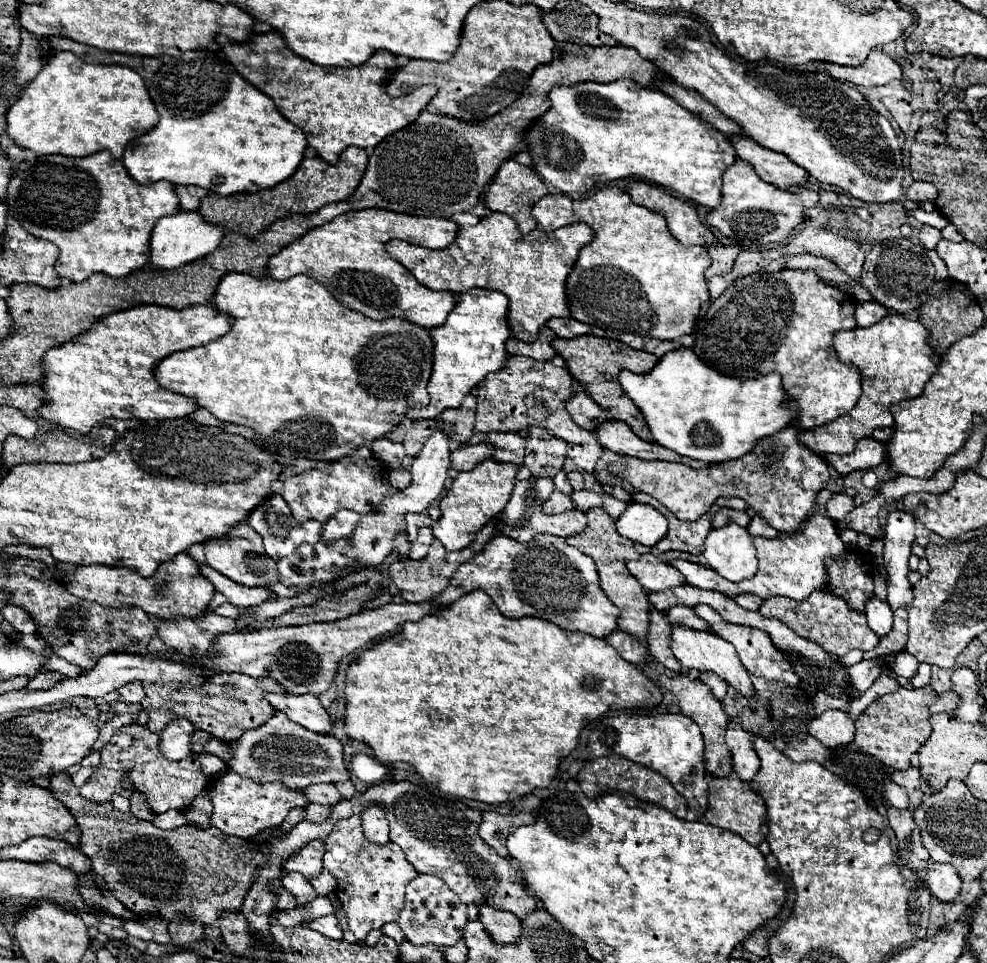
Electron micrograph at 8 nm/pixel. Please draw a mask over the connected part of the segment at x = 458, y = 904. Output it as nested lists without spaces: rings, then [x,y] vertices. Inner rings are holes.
[[[417,875],[413,881],[409,881],[405,889],[405,907],[399,913],[399,927],[405,933],[405,939],[413,945],[439,945],[449,947],[455,945],[463,937],[463,929],[467,923],[467,907],[465,903],[447,889],[445,881],[433,877],[433,875]]]

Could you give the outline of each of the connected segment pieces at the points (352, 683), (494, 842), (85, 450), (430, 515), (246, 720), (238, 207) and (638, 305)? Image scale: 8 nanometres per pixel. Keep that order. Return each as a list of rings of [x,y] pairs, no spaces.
[[[473,591],[457,599],[453,605],[445,607],[445,611],[423,617],[421,621],[405,623],[399,633],[375,643],[371,649],[365,651],[363,659],[355,659],[347,667],[345,733],[357,741],[367,743],[373,749],[375,757],[385,765],[397,763],[397,761],[409,763],[411,767],[417,769],[419,777],[427,785],[433,785],[447,795],[475,799],[483,803],[503,803],[503,801],[523,797],[537,787],[547,787],[557,773],[559,761],[577,747],[579,731],[583,729],[587,721],[601,717],[613,709],[657,707],[659,703],[661,703],[661,691],[655,687],[655,683],[649,681],[633,663],[627,663],[611,645],[607,645],[605,639],[595,639],[595,637],[579,633],[579,643],[577,643],[571,639],[571,633],[563,631],[561,627],[549,621],[537,619],[537,617],[521,617],[521,619],[503,617],[487,593]]]
[[[483,811],[481,813],[481,823],[479,823],[479,837],[489,843],[497,855],[509,857],[505,841],[507,837],[521,825],[531,825],[535,823],[533,815],[527,813],[515,813],[515,815],[501,815],[493,811]]]
[[[101,427],[97,439],[91,439],[91,441],[81,441],[81,439],[77,439],[65,431],[57,431],[57,429],[43,431],[33,441],[25,441],[23,437],[9,435],[5,439],[5,447],[3,447],[5,467],[13,467],[19,463],[77,463],[77,461],[105,457],[109,453],[115,437],[117,437],[117,433],[113,427]]]
[[[437,505],[429,507],[425,513],[407,513],[405,521],[407,521],[407,529],[409,533],[419,531],[423,525],[433,525],[433,521],[439,517],[439,509]]]
[[[229,673],[225,677],[209,677],[205,685],[153,685],[145,683],[145,699],[141,701],[141,707],[149,715],[147,727],[153,733],[159,733],[167,721],[173,721],[175,717],[183,717],[195,725],[195,729],[203,729],[211,733],[213,737],[229,743],[237,741],[243,731],[255,729],[263,725],[275,709],[265,701],[263,693],[285,693],[285,689],[269,679],[269,677],[249,677],[243,673]]]
[[[347,147],[335,165],[329,165],[319,157],[311,157],[311,159],[305,157],[301,165],[297,167],[297,171],[275,187],[261,189],[255,193],[247,193],[247,191],[235,193],[227,197],[209,193],[199,207],[199,213],[211,223],[225,225],[227,231],[237,231],[243,235],[257,235],[259,231],[265,231],[277,219],[285,219],[295,213],[303,213],[303,215],[315,213],[323,205],[345,201],[361,183],[365,169],[367,169],[367,153],[361,147]]]
[[[619,187],[599,189],[587,199],[545,195],[533,205],[531,215],[543,231],[555,231],[559,227],[583,221],[589,223],[595,233],[593,241],[581,249],[577,263],[567,277],[567,305],[573,319],[591,327],[601,327],[611,339],[617,339],[621,333],[637,333],[641,337],[673,341],[693,331],[701,303],[709,301],[703,271],[711,259],[705,247],[683,247],[679,241],[675,241],[665,225],[663,215],[653,211],[649,213],[649,209],[635,205]]]

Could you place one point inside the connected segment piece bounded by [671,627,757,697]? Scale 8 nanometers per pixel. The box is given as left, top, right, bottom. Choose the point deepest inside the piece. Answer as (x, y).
(701, 650)

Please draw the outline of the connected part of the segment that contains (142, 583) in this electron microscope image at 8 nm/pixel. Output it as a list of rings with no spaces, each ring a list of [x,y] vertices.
[[[177,553],[173,559],[163,561],[151,577],[141,577],[129,567],[109,567],[95,563],[89,567],[79,567],[73,575],[65,575],[63,581],[67,589],[81,599],[95,601],[105,607],[137,605],[145,613],[161,619],[171,619],[173,615],[201,617],[215,593],[215,587],[201,575],[197,561],[187,553]]]

